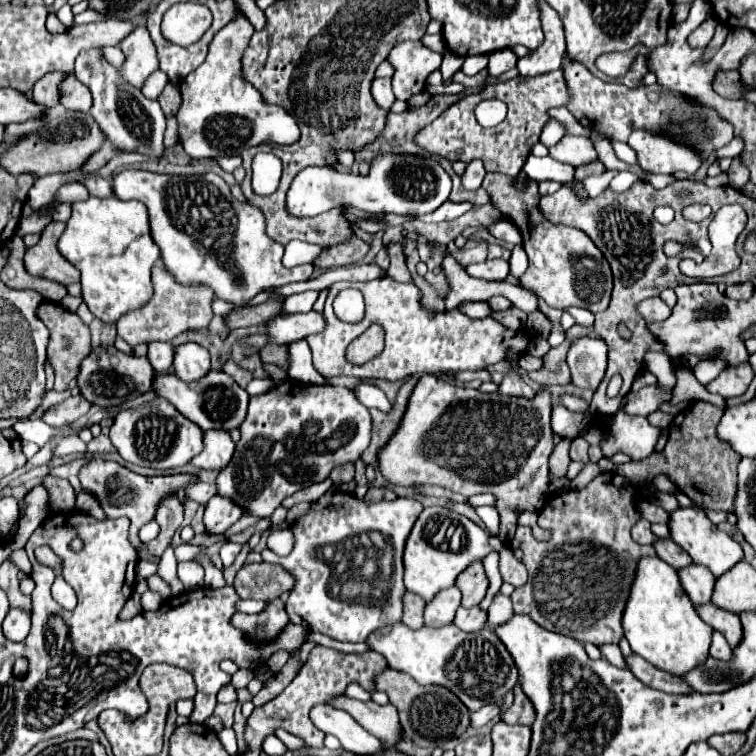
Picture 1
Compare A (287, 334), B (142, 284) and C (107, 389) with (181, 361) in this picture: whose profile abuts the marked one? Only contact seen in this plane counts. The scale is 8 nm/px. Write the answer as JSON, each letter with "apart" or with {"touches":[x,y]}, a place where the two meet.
{"A":"apart","B":"apart","C":"apart"}

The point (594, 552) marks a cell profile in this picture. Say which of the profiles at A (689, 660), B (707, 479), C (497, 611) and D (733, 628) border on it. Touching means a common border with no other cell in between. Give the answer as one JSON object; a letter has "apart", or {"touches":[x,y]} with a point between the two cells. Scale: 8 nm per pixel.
{"A":{"touches":[629,590]},"B":{"touches":[626,479]},"C":{"touches":[512,604]},"D":"apart"}

